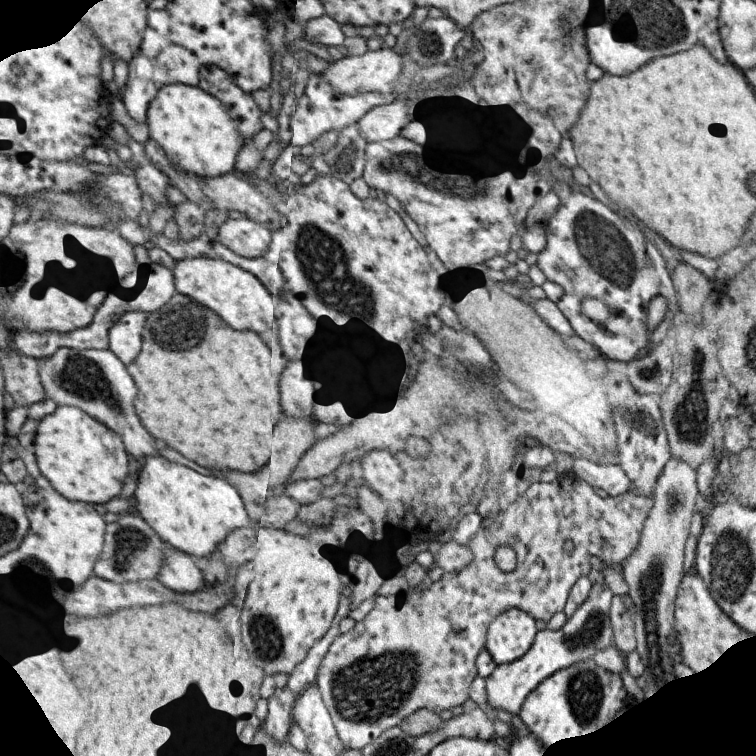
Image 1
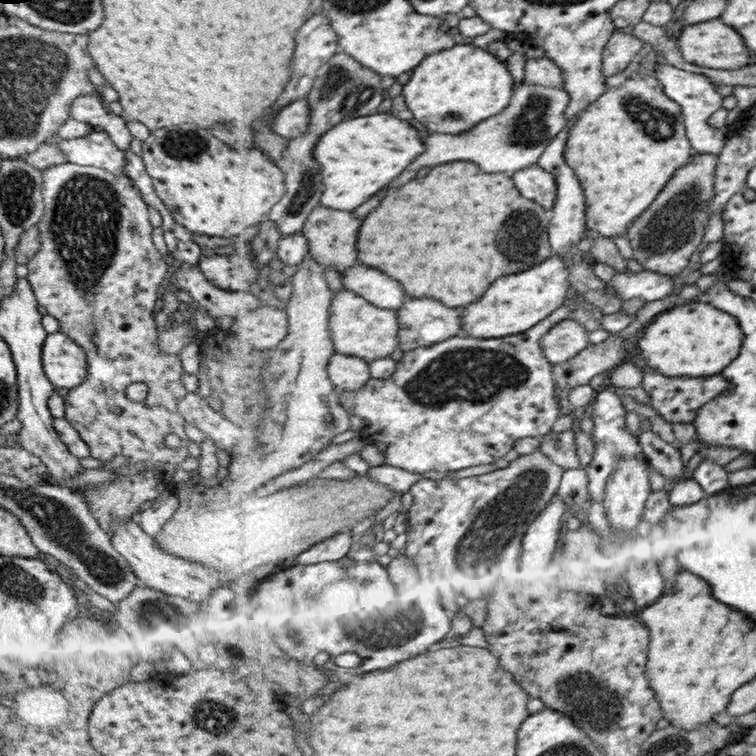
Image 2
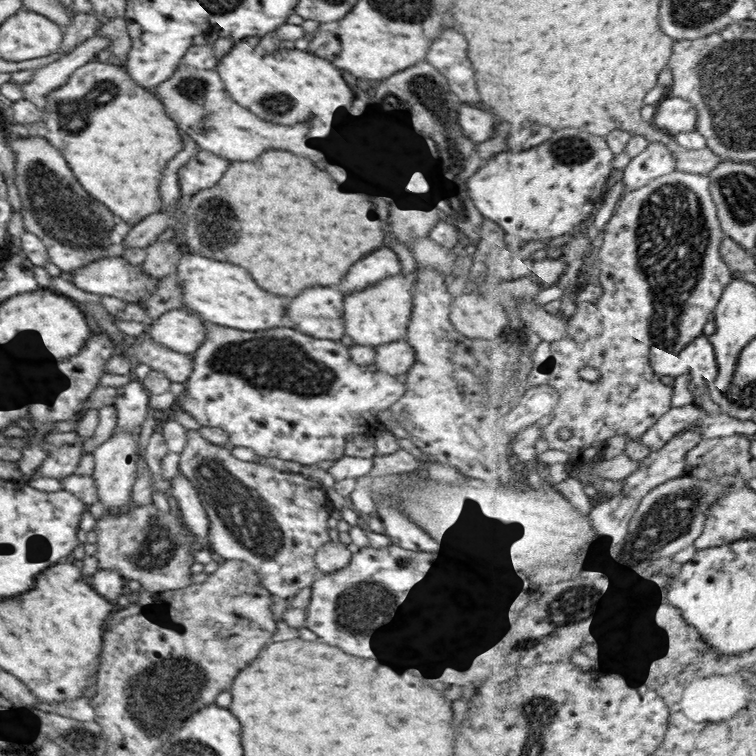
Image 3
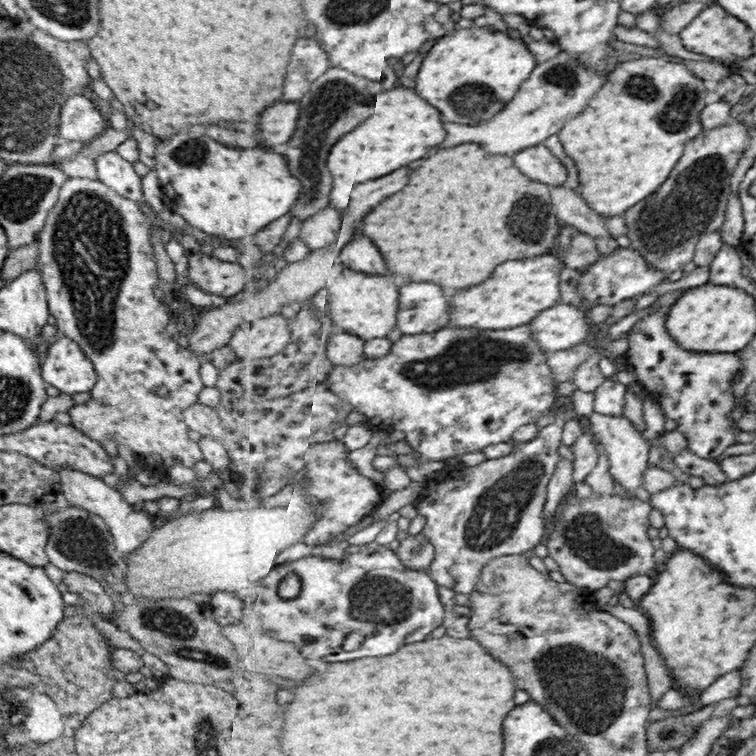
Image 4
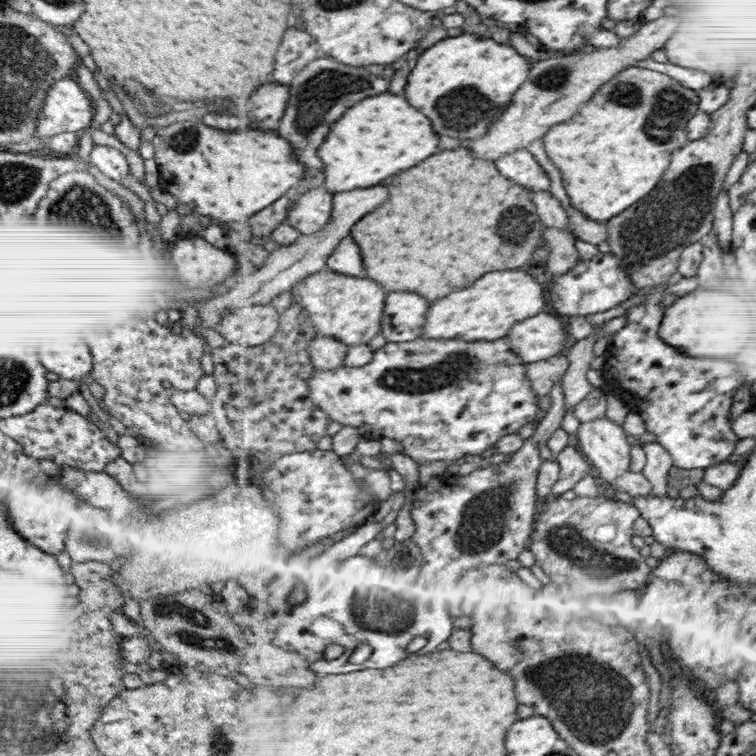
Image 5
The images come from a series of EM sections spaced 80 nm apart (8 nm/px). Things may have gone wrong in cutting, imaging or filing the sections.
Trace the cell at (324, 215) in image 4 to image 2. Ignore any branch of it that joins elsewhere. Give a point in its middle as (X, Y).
(333, 235)

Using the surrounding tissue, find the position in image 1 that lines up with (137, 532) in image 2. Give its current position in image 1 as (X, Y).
(625, 491)

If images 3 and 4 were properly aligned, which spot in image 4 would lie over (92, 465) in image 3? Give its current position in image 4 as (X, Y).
(655, 462)

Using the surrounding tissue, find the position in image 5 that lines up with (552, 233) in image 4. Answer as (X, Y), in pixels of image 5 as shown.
(540, 242)

